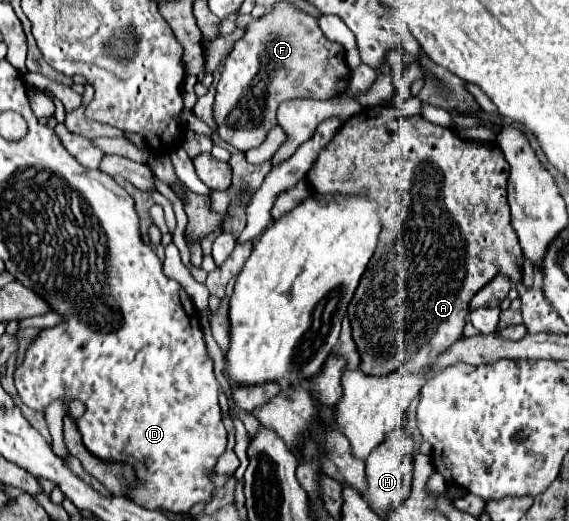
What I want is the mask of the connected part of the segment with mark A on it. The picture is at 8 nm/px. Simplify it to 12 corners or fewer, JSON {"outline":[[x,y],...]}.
{"outline":[[374,106],[308,170],[368,196],[348,306],[362,372],[424,370],[498,274],[510,164]]}

